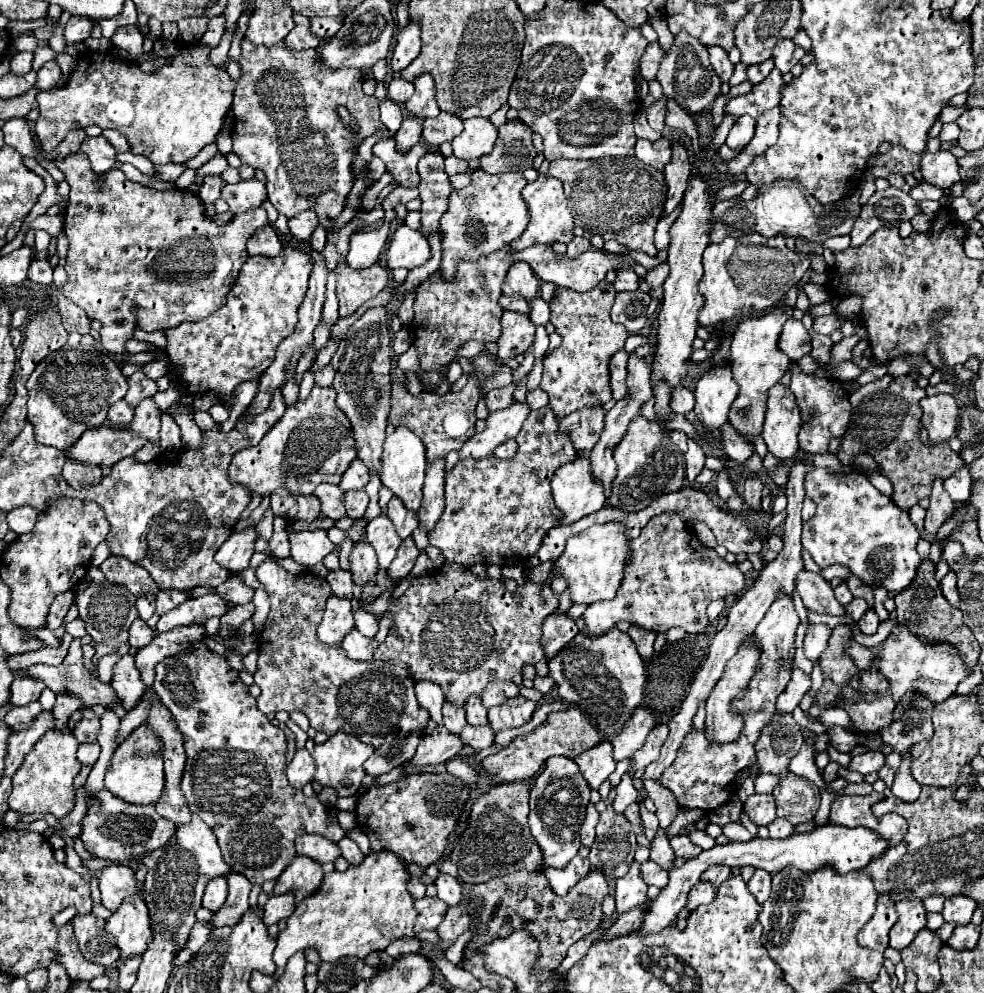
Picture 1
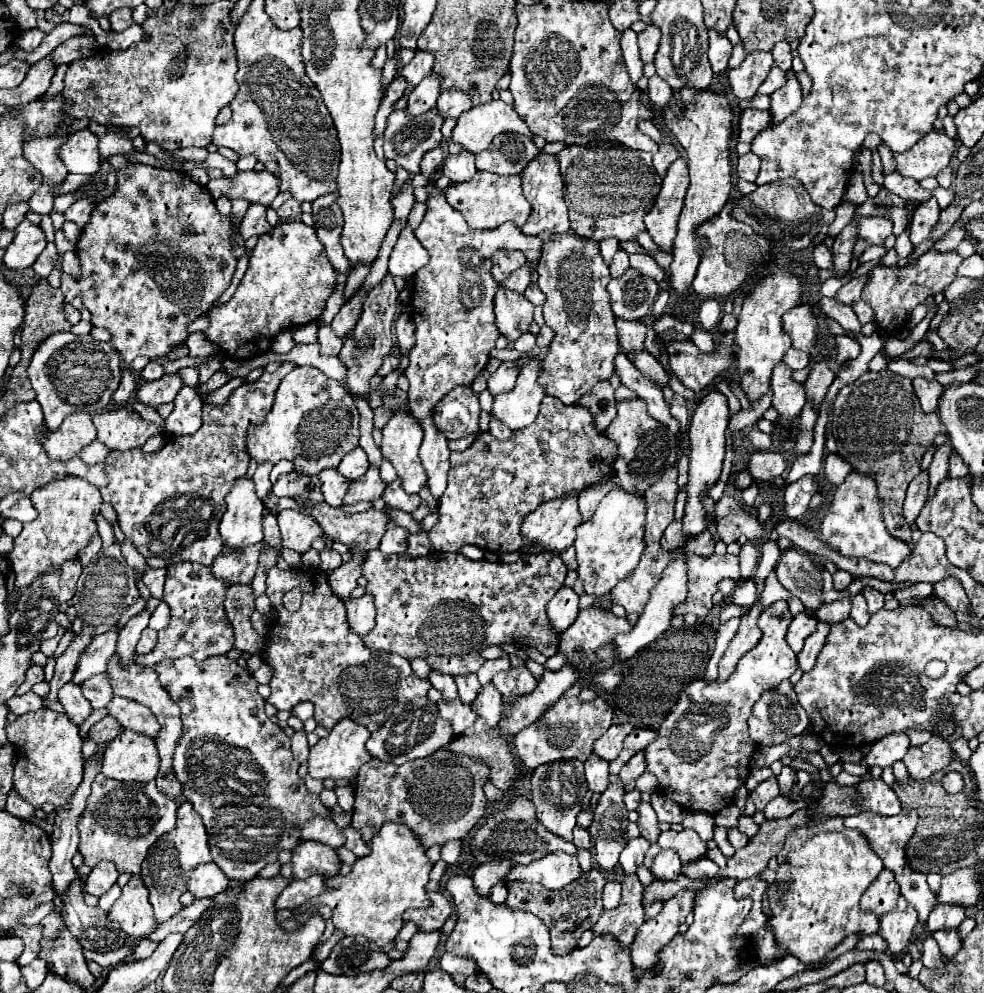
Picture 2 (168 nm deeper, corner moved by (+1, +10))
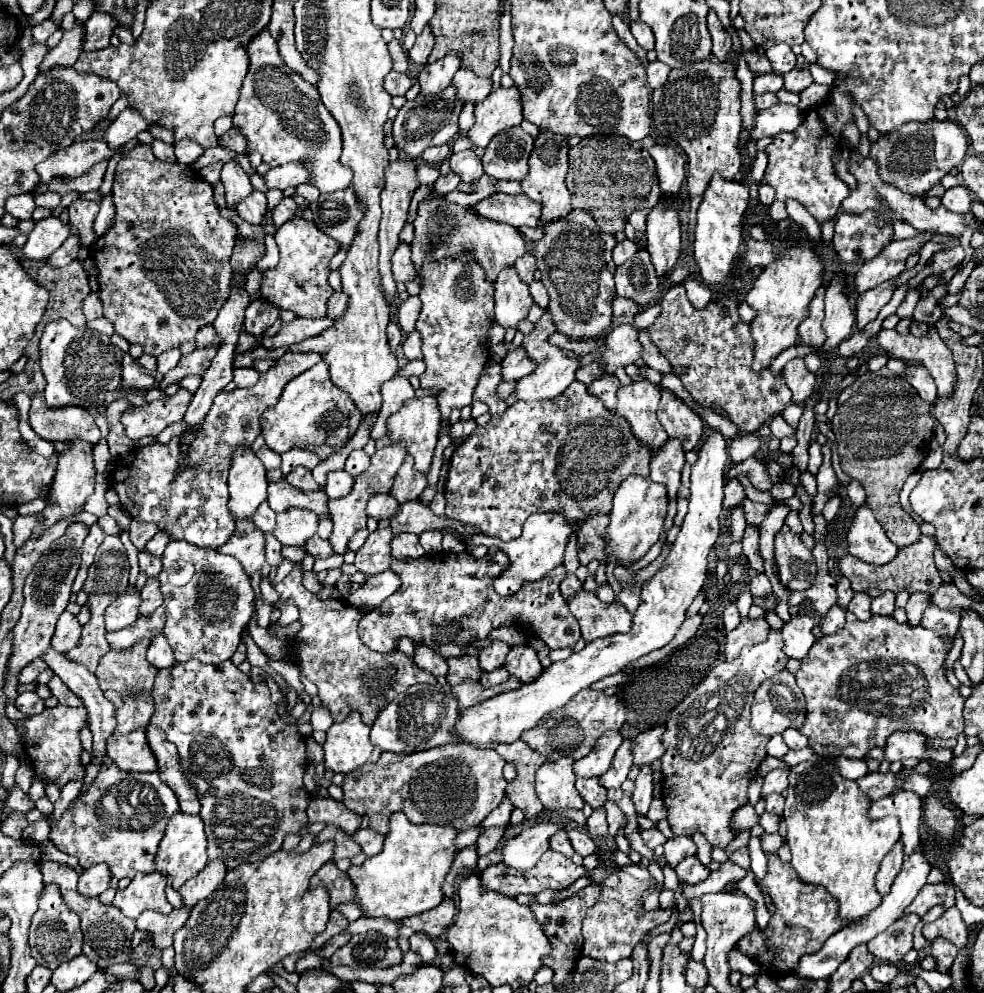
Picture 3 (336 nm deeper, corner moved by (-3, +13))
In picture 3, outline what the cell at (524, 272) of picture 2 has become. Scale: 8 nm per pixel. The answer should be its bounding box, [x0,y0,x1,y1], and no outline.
[514,253,536,283]

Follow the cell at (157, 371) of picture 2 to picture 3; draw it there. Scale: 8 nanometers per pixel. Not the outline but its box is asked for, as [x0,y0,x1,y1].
[158,349,180,375]

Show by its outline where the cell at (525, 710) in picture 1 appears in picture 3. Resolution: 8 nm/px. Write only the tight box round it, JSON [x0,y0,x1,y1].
[504,645,542,683]

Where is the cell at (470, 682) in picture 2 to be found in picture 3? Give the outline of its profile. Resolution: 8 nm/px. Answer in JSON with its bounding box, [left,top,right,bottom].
[446,655,480,685]

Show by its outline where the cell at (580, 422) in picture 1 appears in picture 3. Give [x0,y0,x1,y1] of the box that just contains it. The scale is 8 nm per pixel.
[588,375,620,411]

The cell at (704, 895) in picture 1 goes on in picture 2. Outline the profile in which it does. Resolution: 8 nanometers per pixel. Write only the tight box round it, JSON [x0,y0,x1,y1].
[632,890,694,974]

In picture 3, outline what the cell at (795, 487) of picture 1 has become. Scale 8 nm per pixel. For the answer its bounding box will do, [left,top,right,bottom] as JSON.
[822,273,854,355]

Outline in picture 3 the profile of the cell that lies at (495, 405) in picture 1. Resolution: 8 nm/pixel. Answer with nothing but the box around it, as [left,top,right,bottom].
[502,347,536,381]

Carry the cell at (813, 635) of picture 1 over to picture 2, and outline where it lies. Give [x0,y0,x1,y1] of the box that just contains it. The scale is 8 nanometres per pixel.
[786,612,818,652]

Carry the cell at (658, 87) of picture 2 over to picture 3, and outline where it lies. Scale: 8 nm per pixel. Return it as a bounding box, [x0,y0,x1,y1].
[648,61,670,89]

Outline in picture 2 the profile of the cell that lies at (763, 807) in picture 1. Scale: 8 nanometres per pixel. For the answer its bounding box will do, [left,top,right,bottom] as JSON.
[750,778,780,810]

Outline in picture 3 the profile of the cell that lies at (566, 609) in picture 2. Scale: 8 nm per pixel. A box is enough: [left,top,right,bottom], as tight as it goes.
[560,573,582,597]

